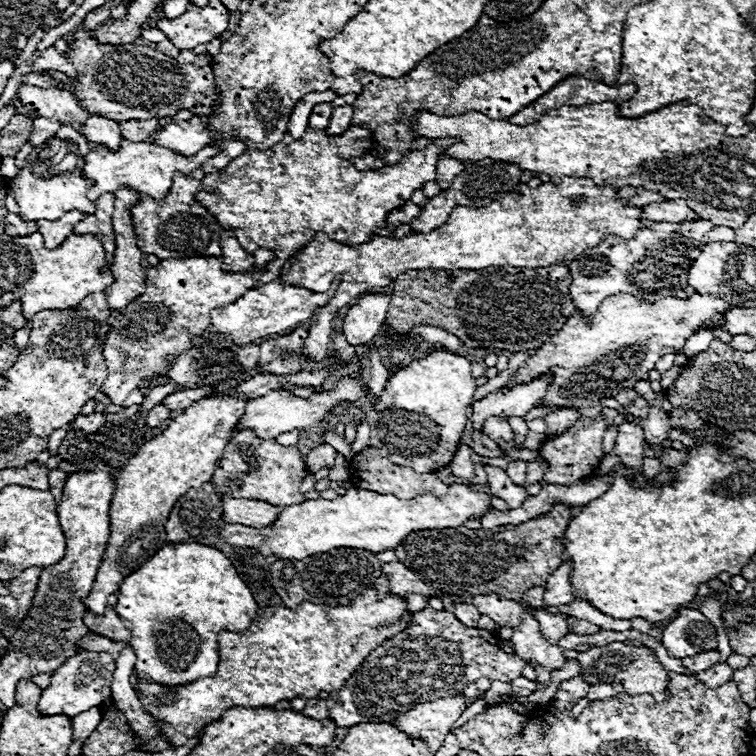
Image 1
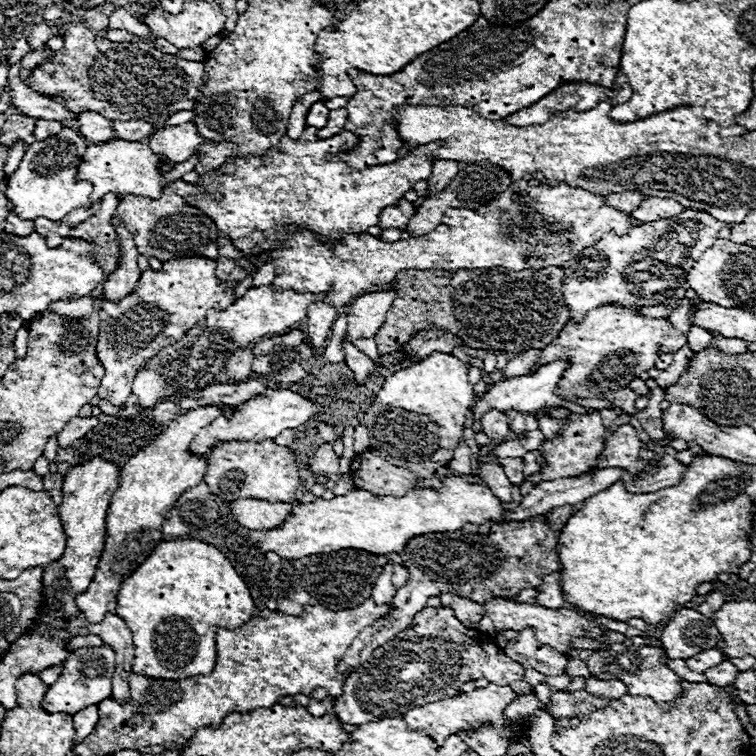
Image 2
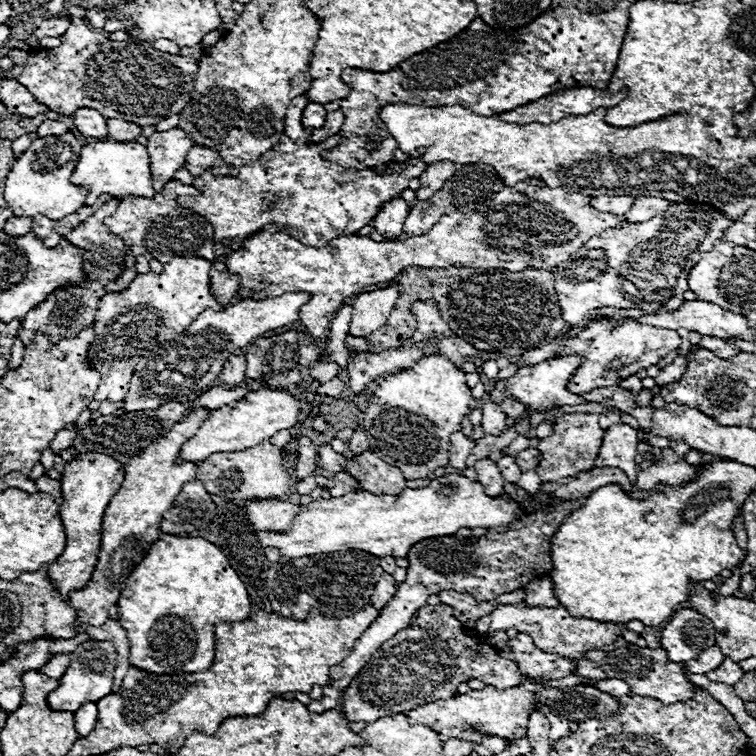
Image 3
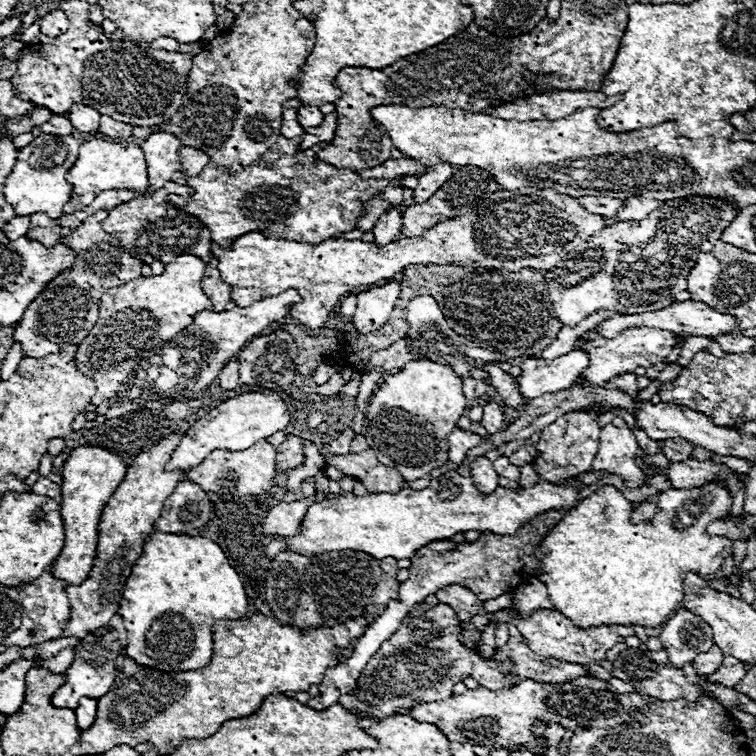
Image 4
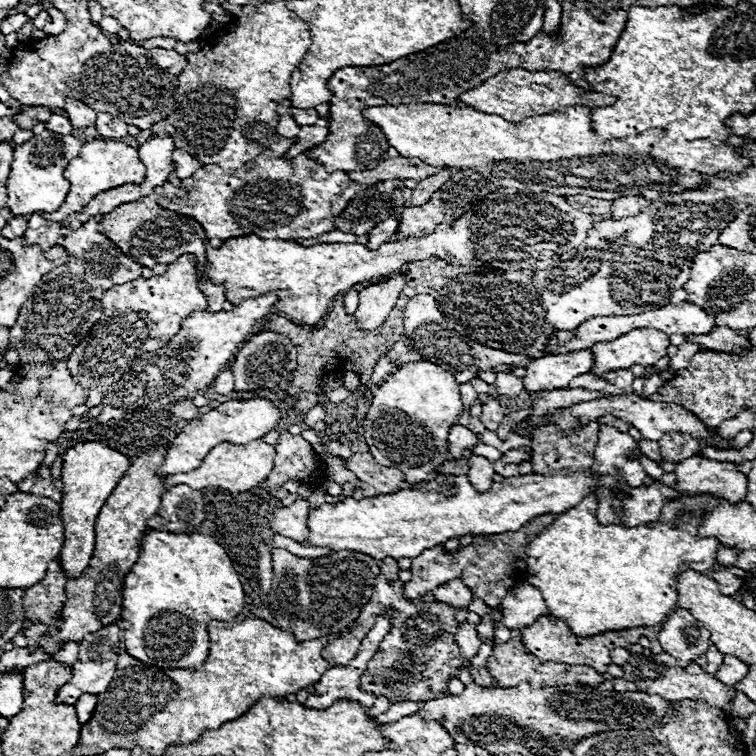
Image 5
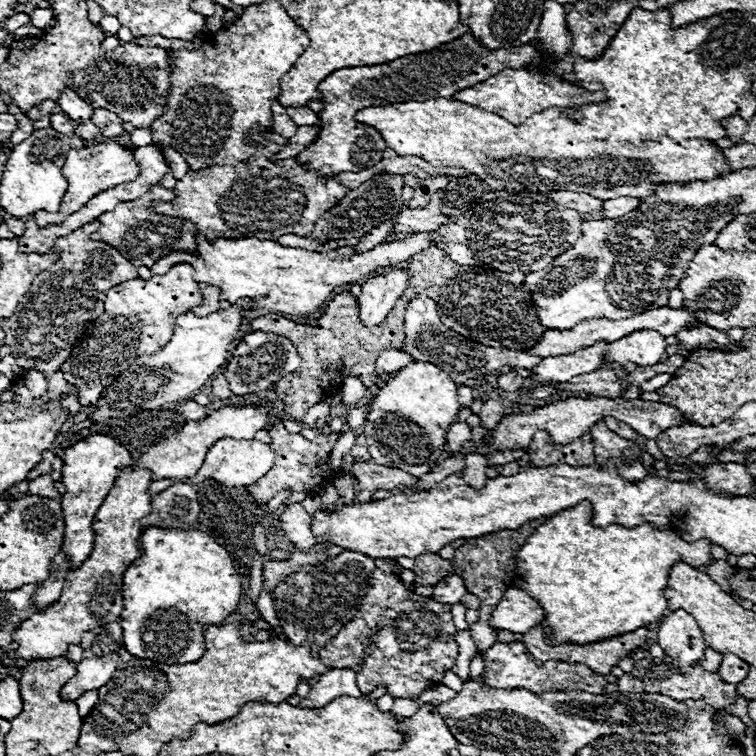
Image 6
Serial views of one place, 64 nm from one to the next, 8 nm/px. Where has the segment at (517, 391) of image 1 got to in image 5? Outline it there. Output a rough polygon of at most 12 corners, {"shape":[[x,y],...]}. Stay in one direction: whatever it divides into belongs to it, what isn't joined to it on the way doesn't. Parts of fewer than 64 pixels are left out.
{"shape":[[592,350],[542,356],[526,366],[528,392],[568,388],[590,372]]}

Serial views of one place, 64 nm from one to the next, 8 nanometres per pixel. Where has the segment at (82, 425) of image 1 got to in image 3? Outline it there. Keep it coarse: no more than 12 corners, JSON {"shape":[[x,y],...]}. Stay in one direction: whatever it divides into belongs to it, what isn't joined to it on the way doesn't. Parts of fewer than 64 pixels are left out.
{"shape":[[74,424],[70,430],[62,430],[62,434],[50,442],[50,450],[58,454],[72,446],[82,428]]}

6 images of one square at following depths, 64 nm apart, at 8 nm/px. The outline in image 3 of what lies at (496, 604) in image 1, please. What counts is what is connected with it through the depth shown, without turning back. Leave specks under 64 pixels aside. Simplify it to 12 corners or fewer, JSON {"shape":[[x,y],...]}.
{"shape":[[498,606],[514,626],[536,648],[570,660],[610,646],[624,626],[576,620],[564,608]]}

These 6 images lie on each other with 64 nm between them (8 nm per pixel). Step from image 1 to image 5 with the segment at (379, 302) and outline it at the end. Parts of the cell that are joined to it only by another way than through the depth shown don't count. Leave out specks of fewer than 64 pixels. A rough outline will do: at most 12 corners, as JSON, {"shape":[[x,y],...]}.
{"shape":[[404,274],[360,290],[362,330],[378,328],[406,286]]}

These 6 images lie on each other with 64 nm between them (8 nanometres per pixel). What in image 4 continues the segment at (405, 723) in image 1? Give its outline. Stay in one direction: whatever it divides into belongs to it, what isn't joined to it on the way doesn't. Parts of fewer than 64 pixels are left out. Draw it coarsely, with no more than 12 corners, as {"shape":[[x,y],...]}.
{"shape":[[522,680],[412,708],[450,742],[546,754],[536,720],[614,728],[656,698]]}

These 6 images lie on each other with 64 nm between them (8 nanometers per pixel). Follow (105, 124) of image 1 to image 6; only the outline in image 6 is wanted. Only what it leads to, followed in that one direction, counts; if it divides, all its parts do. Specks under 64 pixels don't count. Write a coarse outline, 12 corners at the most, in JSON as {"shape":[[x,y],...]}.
{"shape":[[64,88],[58,106],[72,120],[90,120],[92,106]]}

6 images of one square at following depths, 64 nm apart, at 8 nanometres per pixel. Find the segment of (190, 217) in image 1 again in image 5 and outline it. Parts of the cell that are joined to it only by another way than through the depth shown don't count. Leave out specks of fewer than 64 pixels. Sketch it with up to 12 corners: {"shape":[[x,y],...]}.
{"shape":[[168,182],[104,214],[98,230],[152,268],[182,254],[206,262],[206,232],[164,210]]}

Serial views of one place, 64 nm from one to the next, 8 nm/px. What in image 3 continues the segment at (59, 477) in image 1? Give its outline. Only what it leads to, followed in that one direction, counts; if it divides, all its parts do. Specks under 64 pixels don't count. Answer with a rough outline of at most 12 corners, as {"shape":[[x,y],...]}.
{"shape":[[42,476],[36,480],[36,490],[50,494],[62,504],[60,482]]}

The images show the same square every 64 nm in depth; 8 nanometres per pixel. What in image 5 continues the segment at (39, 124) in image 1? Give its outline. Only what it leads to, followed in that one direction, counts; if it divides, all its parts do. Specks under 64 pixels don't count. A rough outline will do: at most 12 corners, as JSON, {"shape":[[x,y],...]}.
{"shape":[[52,114],[46,128],[72,134],[72,124],[62,114]]}

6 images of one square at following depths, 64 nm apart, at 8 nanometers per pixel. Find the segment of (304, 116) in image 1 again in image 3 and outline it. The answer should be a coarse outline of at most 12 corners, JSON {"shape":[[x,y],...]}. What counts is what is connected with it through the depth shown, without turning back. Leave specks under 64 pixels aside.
{"shape":[[306,96],[294,98],[286,110],[284,134],[292,140],[304,132],[302,110]]}

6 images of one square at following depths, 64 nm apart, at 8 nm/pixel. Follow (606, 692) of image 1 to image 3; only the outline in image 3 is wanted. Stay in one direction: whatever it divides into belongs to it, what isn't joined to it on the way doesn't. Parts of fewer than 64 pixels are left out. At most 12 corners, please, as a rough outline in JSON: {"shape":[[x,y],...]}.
{"shape":[[600,680],[596,688],[614,698],[630,694],[622,680]]}

